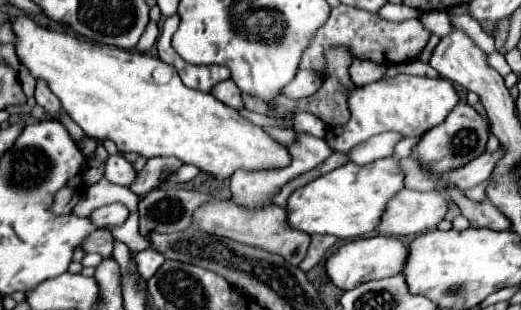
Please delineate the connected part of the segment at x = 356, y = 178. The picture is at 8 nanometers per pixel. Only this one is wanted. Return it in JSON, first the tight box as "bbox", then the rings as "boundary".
{"bbox":[286,158,402,238],"boundary":[[[382,158],[364,166],[344,164],[332,172],[320,174],[300,190],[294,190],[286,202],[286,214],[294,230],[306,234],[332,234],[338,238],[360,238],[370,234],[380,220],[386,202],[402,190],[402,172],[396,158]]]}

